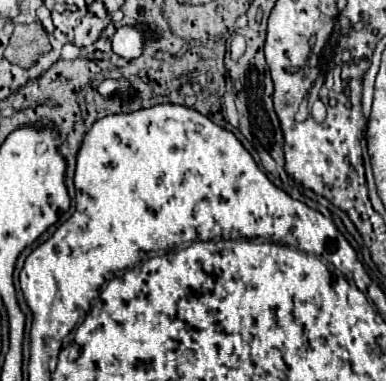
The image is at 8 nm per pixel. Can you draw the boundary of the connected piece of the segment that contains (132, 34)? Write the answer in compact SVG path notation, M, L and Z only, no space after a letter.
M120 27L112 38L112 50L126 59L139 57L142 53L142 33L134 27Z

